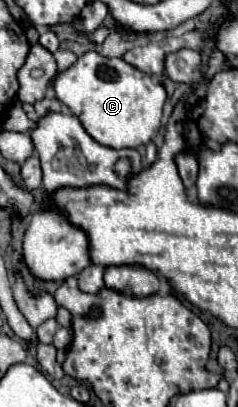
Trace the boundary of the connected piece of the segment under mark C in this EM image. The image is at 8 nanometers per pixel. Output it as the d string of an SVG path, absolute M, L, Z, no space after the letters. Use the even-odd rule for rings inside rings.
M88 51L74 65L58 71L50 85L54 87L56 99L84 123L88 135L106 147L146 145L160 129L166 101L164 87L124 59L108 59L96 51Z

